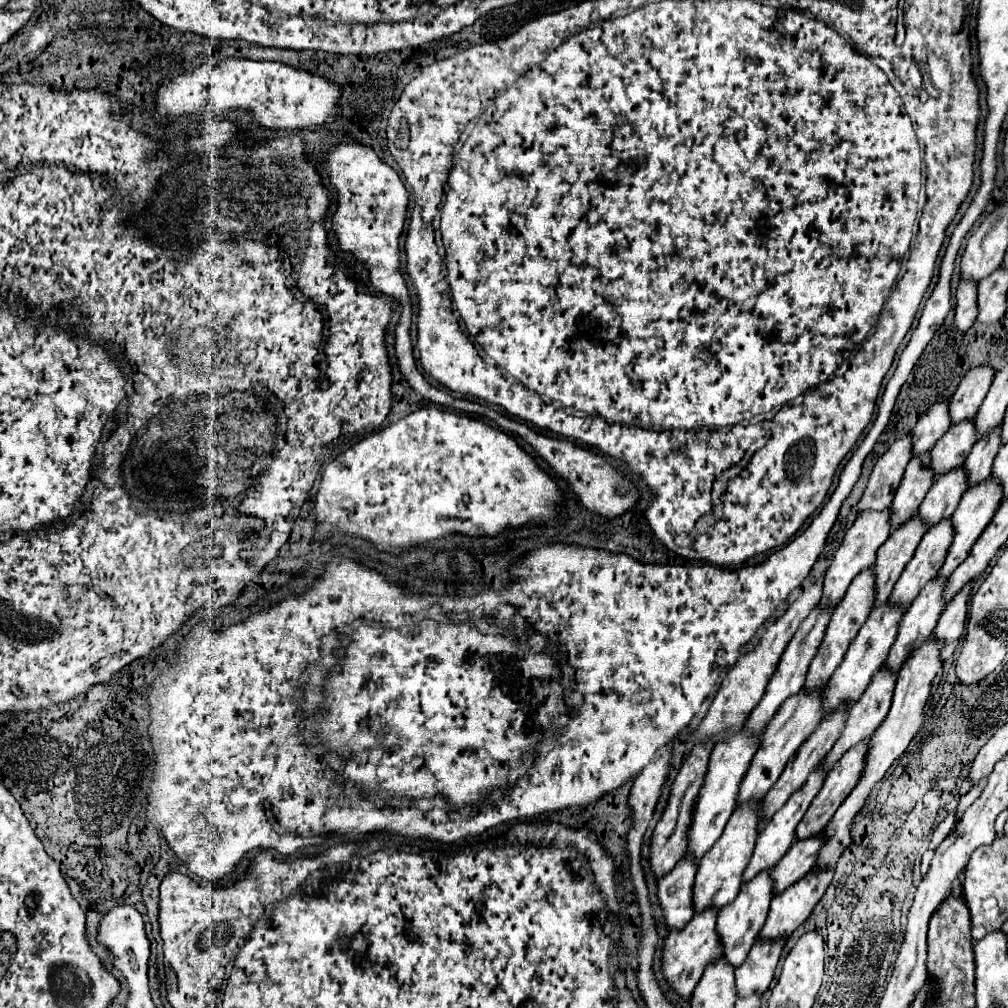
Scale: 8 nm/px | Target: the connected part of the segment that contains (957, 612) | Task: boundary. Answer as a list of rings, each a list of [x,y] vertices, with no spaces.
[[[973,582],[965,584],[961,588],[961,592],[955,594],[953,600],[945,606],[945,610],[939,618],[939,624],[937,624],[933,634],[937,636],[937,640],[941,640],[943,648],[951,646],[951,644],[957,644],[961,634],[963,634],[965,616],[967,616],[967,602],[969,602],[971,590],[973,590]]]

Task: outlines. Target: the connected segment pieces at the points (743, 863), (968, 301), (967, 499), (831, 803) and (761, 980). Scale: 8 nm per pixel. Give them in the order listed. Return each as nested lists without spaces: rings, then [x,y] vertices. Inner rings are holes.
[[[745,802],[737,806],[733,816],[729,818],[721,838],[713,844],[713,848],[699,860],[699,872],[695,876],[695,888],[693,888],[693,902],[695,902],[695,912],[703,912],[709,906],[723,908],[725,904],[733,902],[739,888],[741,888],[741,876],[743,870],[747,868],[747,862],[753,854],[755,840],[759,836],[759,818],[761,818],[761,802]]]
[[[961,278],[955,300],[955,324],[961,332],[967,332],[977,318],[977,282]]]
[[[989,476],[987,480],[981,480],[981,482],[977,482],[977,484],[973,484],[973,486],[963,494],[963,498],[961,498],[961,502],[959,502],[955,514],[953,514],[955,538],[953,538],[951,550],[949,550],[947,558],[945,558],[945,564],[943,564],[943,568],[939,570],[939,576],[949,576],[949,574],[969,556],[973,544],[975,544],[977,538],[981,536],[981,532],[987,528],[987,524],[993,520],[997,508],[1001,506],[1001,494],[1003,494],[1003,486],[1001,486],[1001,482],[999,482],[997,478],[993,480],[993,476]]]
[[[863,740],[861,744],[849,748],[849,752],[845,752],[841,756],[841,760],[829,770],[827,778],[825,778],[825,784],[821,788],[821,792],[815,796],[815,800],[811,802],[805,818],[801,820],[801,824],[797,826],[797,836],[795,840],[803,840],[803,838],[809,838],[813,834],[819,834],[827,822],[833,818],[833,814],[837,812],[837,808],[845,802],[845,798],[851,794],[851,790],[859,784],[861,776],[863,776],[863,768],[865,768],[865,756],[867,756],[867,750],[869,750],[869,740]]]
[[[785,936],[779,940],[755,940],[745,962],[735,970],[739,996],[751,996],[753,992],[763,994],[769,988],[785,942]]]

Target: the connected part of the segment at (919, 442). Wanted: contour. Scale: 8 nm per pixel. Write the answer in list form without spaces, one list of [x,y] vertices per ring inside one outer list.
[[[941,400],[935,402],[917,422],[911,432],[913,438],[913,454],[921,454],[933,448],[933,444],[949,430],[951,416],[949,416],[949,402]]]

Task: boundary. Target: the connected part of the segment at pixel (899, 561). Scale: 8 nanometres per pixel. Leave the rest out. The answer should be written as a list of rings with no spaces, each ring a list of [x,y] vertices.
[[[913,514],[905,524],[895,528],[891,536],[885,540],[885,544],[879,548],[877,562],[873,566],[877,580],[875,606],[891,596],[895,582],[899,580],[901,572],[913,558],[915,548],[919,546],[925,532],[927,532],[927,524],[921,522],[919,514]]]

